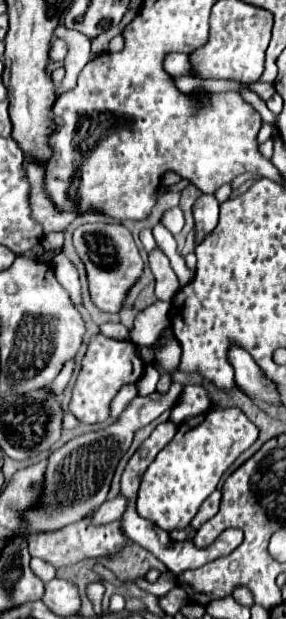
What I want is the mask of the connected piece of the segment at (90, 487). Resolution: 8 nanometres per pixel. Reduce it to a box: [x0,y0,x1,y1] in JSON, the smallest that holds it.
[25,384,183,532]

